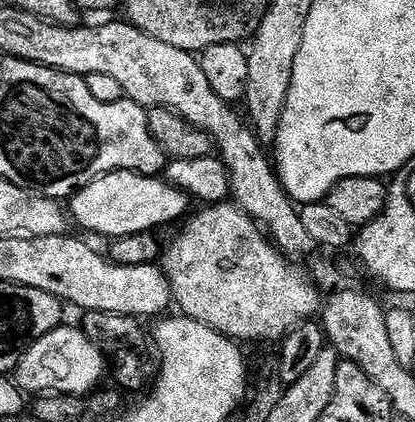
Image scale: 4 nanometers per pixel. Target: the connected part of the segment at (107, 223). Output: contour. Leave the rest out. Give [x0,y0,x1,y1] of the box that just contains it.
[69,171,189,241]

